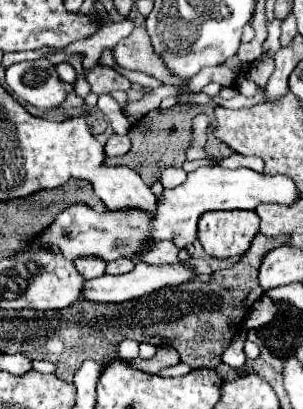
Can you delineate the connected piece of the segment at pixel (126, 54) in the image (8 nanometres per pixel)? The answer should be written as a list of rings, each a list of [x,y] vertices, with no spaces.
[[[135,28],[127,38],[119,40],[113,48],[113,58],[119,66],[127,70],[141,70],[149,76],[155,76],[163,84],[183,84],[179,78],[175,78],[161,62],[161,58],[151,50],[151,40],[147,36],[147,30]]]

